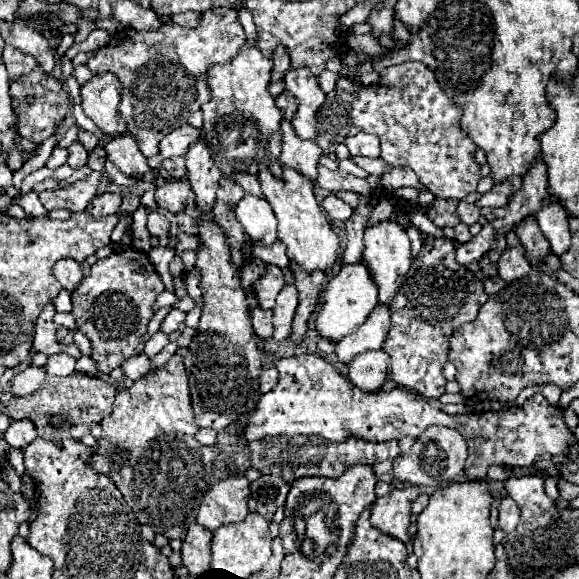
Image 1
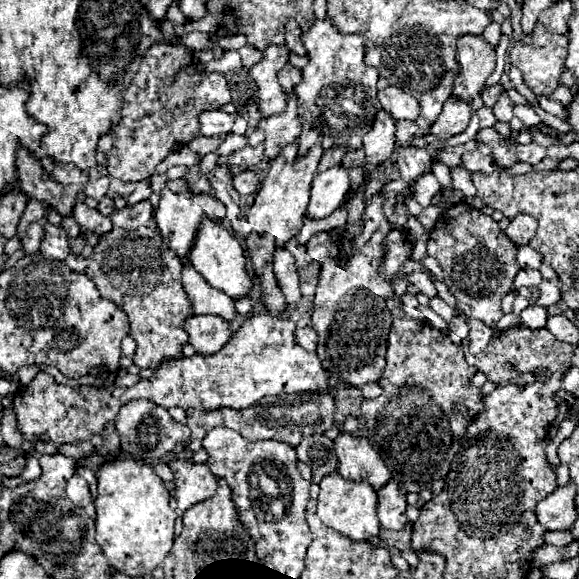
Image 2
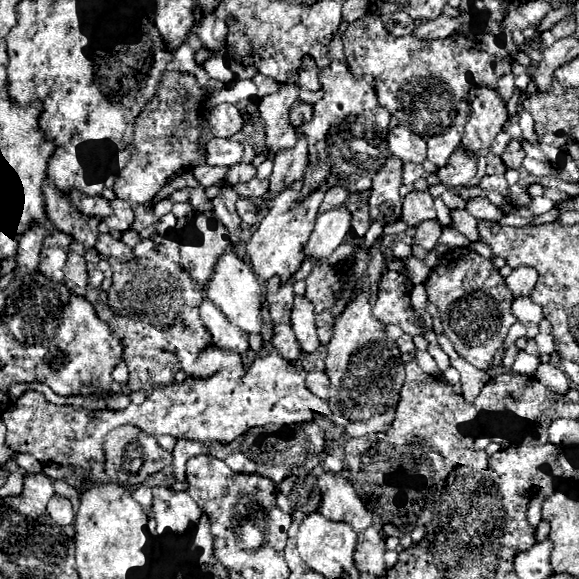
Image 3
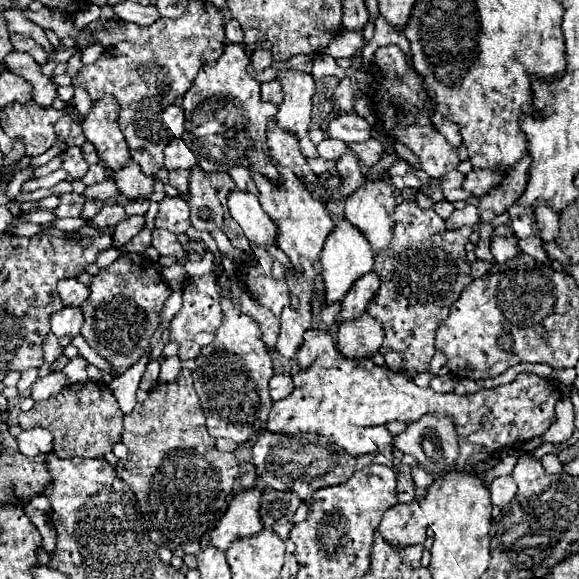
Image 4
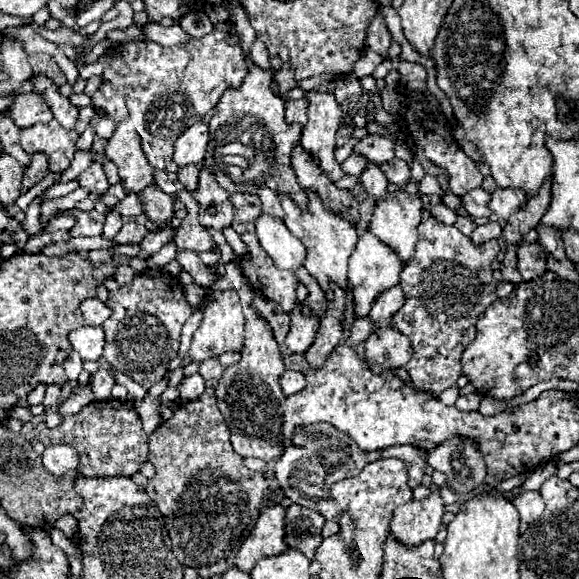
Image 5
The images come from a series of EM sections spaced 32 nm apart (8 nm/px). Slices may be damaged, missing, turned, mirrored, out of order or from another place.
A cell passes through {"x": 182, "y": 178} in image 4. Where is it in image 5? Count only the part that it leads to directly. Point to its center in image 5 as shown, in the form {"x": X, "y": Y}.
{"x": 189, "y": 174}

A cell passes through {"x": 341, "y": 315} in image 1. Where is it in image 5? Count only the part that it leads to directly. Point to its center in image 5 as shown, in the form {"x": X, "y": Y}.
{"x": 374, "y": 268}

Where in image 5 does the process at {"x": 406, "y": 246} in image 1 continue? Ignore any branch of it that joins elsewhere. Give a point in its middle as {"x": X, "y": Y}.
{"x": 396, "y": 219}

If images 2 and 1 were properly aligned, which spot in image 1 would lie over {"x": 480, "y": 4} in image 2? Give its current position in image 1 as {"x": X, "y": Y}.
{"x": 92, "y": 47}

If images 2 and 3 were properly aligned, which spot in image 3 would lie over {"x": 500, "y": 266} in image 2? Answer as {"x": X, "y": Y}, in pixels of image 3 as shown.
{"x": 498, "y": 314}

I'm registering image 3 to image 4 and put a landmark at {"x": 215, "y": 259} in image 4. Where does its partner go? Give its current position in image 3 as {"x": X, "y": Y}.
{"x": 378, "y": 254}

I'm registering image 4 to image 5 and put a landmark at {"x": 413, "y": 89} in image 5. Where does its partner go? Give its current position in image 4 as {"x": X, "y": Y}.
{"x": 389, "y": 71}

